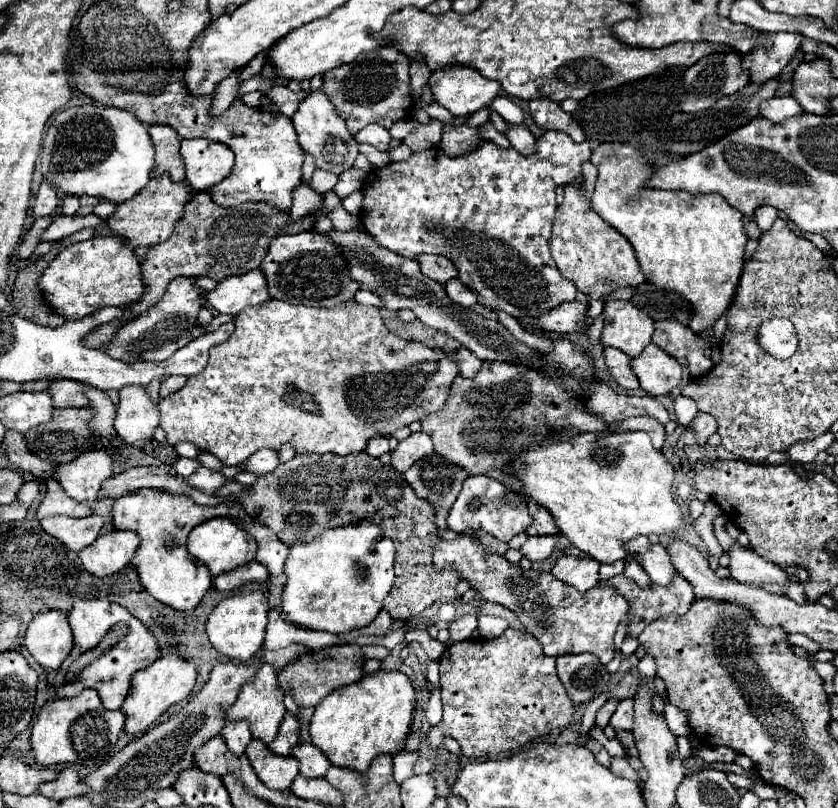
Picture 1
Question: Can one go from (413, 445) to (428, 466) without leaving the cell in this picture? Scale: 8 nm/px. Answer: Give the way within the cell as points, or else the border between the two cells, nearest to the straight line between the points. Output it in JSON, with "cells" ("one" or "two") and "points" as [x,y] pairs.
{"cells":"two","points":[[404,474],[404,472],[408,471],[417,461],[420,461],[421,459],[423,459],[423,457],[428,457],[429,455],[435,453]]}

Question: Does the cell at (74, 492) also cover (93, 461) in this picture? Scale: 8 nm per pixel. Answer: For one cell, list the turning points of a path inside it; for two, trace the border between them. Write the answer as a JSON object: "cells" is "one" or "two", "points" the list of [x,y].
{"cells":"one","points":[[74,491]]}

